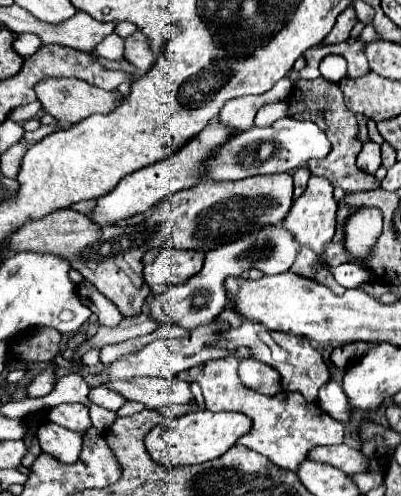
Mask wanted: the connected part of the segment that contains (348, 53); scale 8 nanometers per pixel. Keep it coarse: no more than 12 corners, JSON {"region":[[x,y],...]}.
{"region":[[359,44],[315,46],[347,60],[347,76],[357,78],[357,62],[363,58]]}

